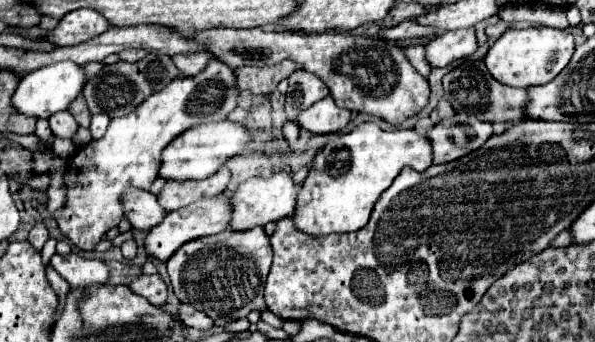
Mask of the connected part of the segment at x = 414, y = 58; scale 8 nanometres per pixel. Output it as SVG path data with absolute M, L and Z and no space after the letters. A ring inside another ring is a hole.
M411 44L405 48L405 56L409 58L409 62L415 66L417 72L421 72L425 78L431 74L433 66L427 62L425 58L425 46L423 44Z

